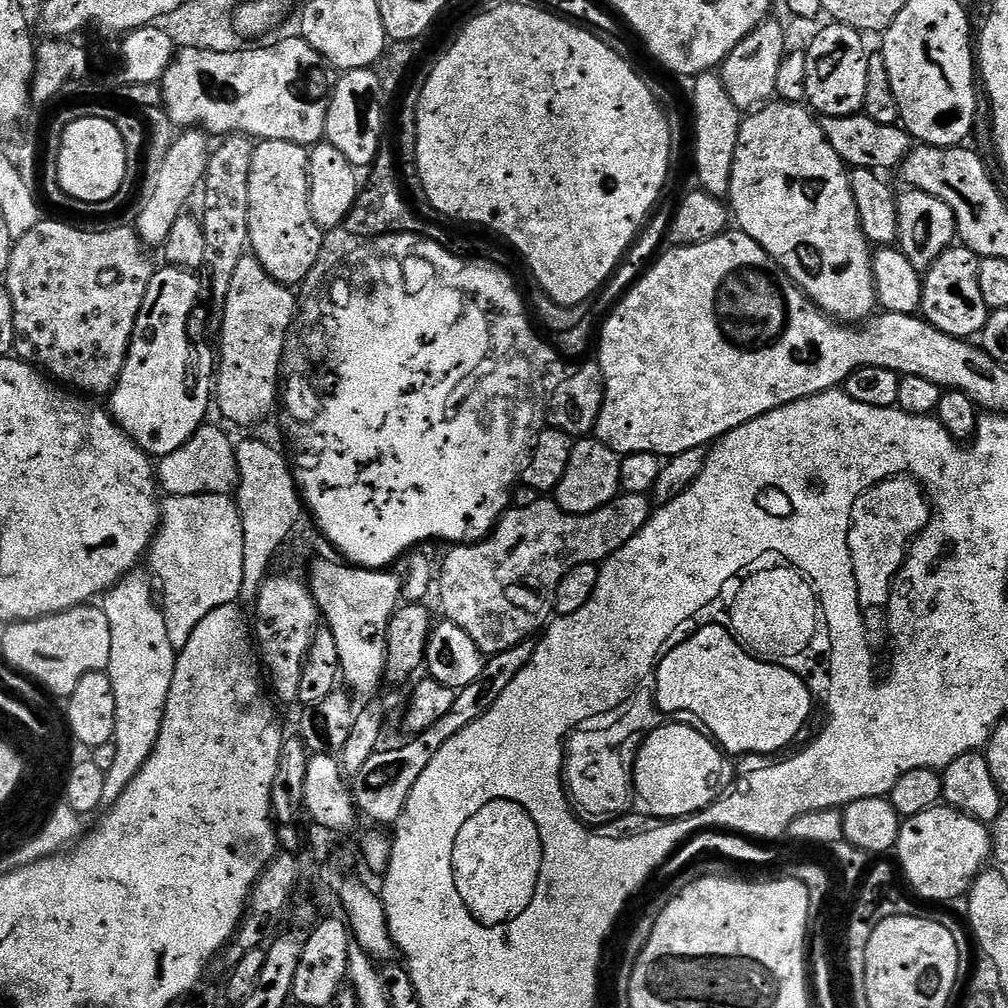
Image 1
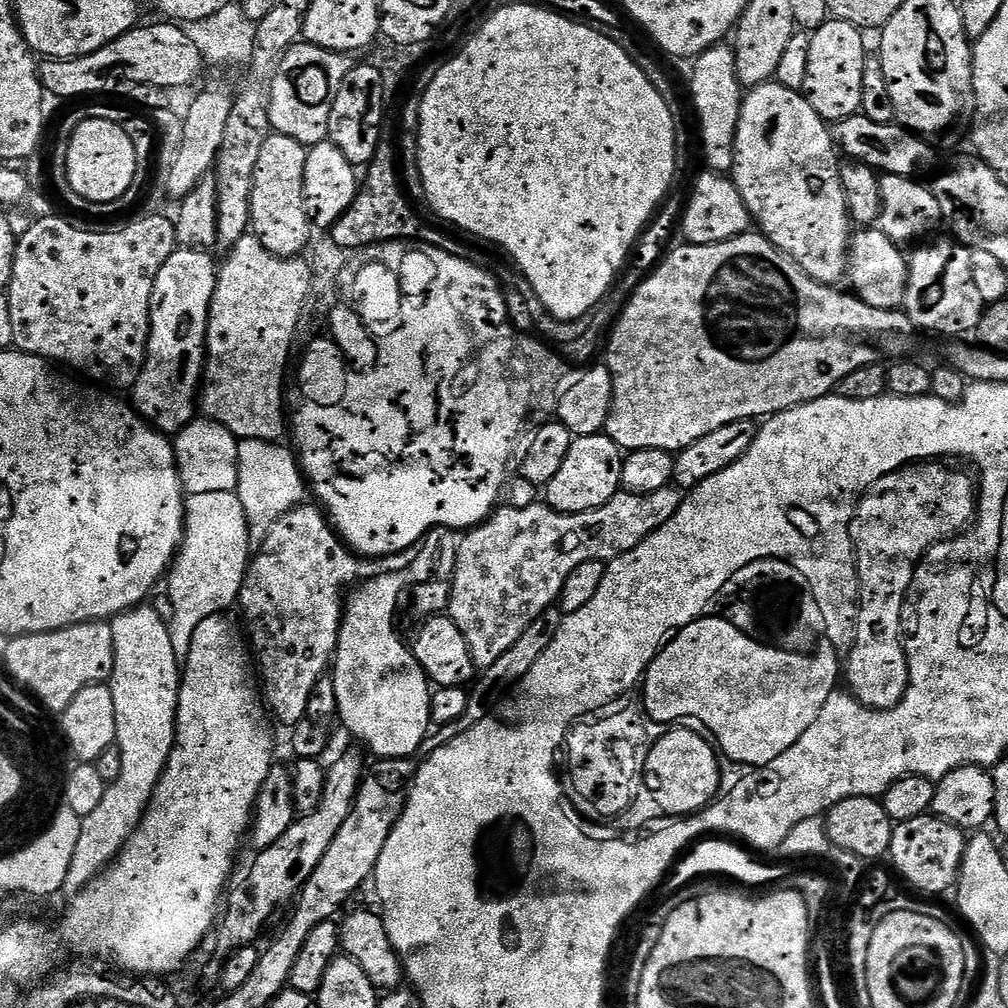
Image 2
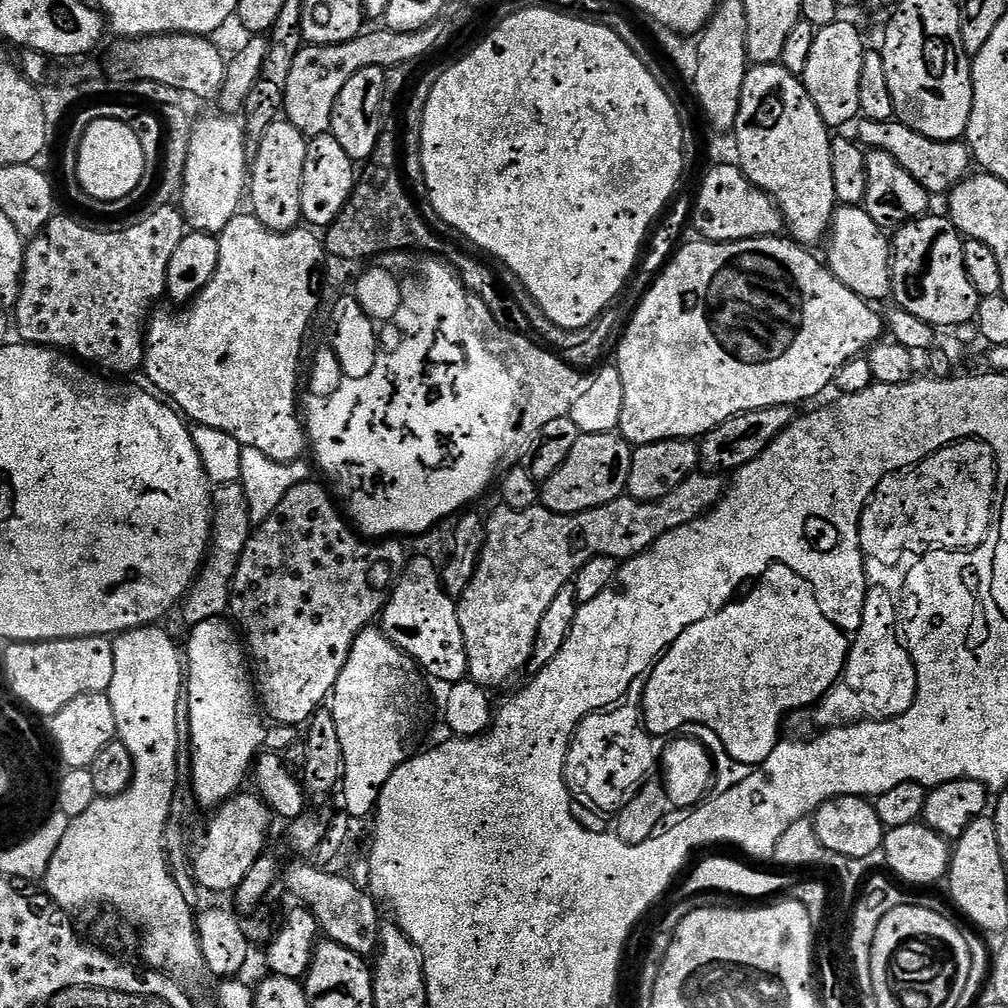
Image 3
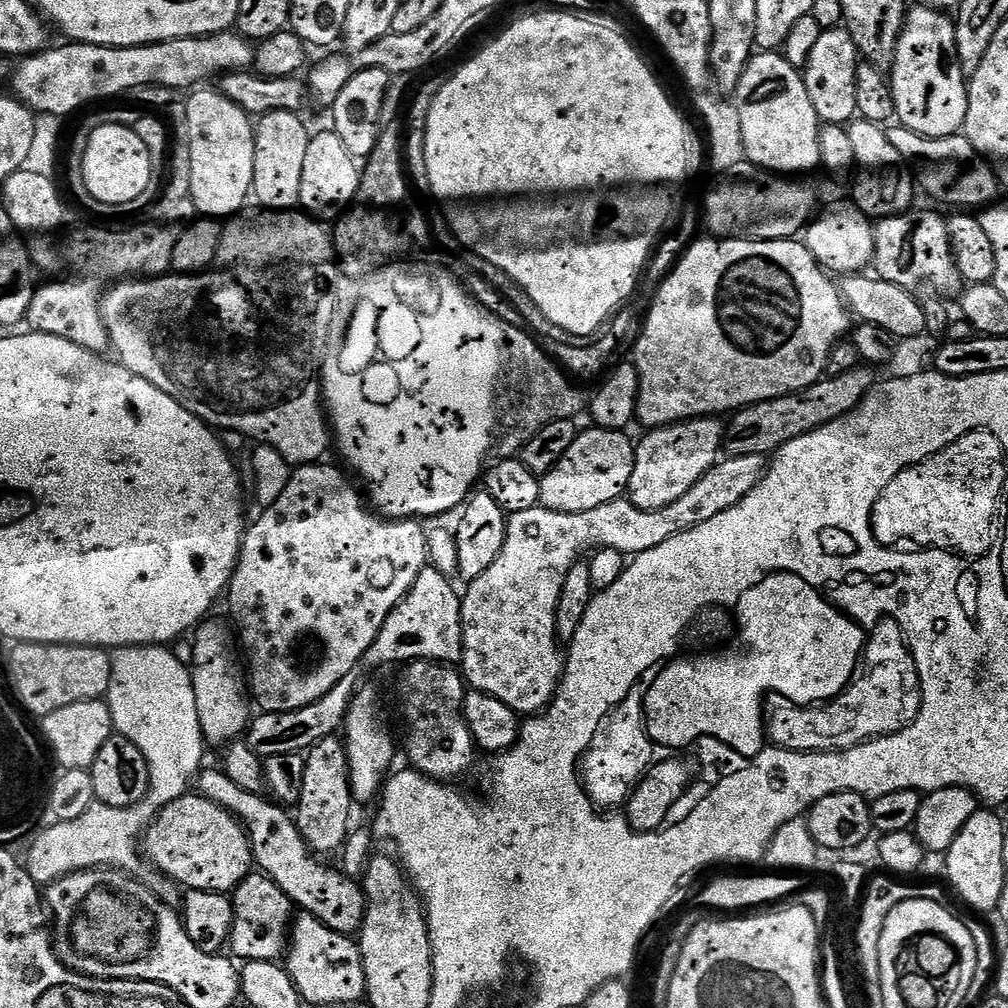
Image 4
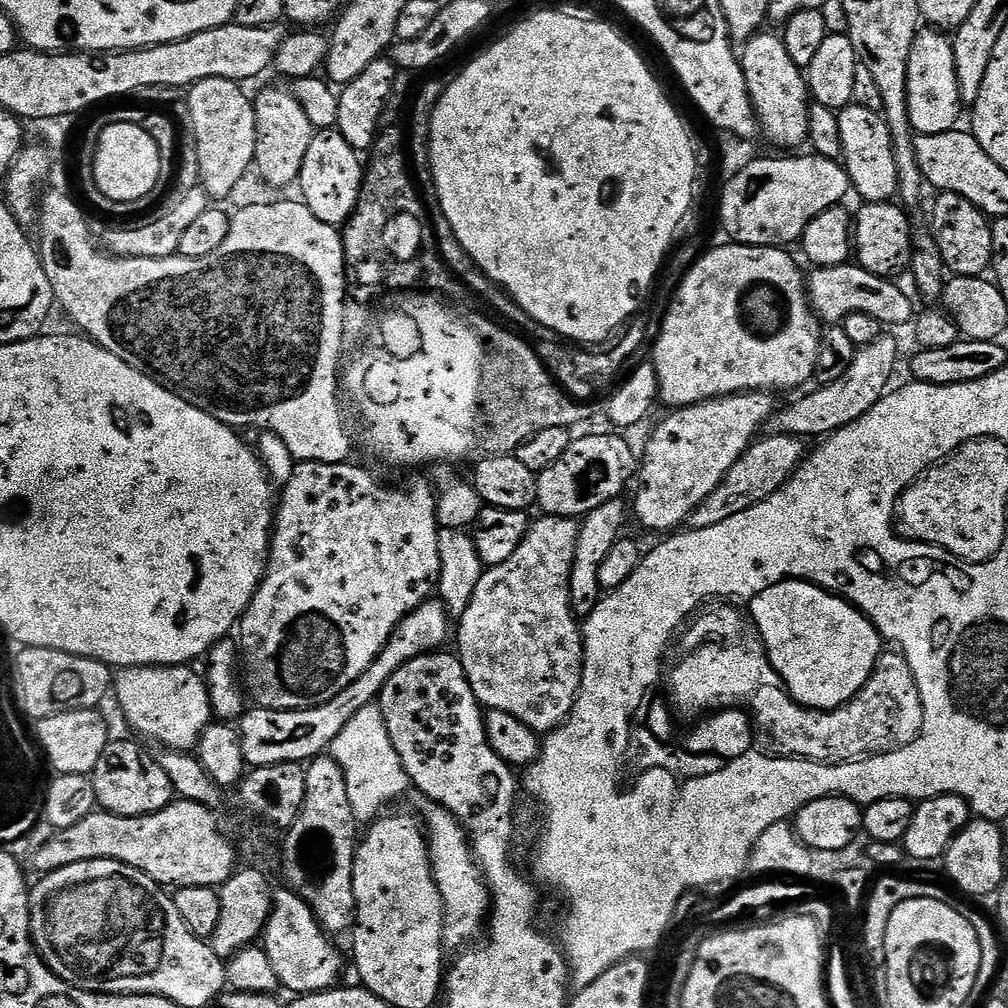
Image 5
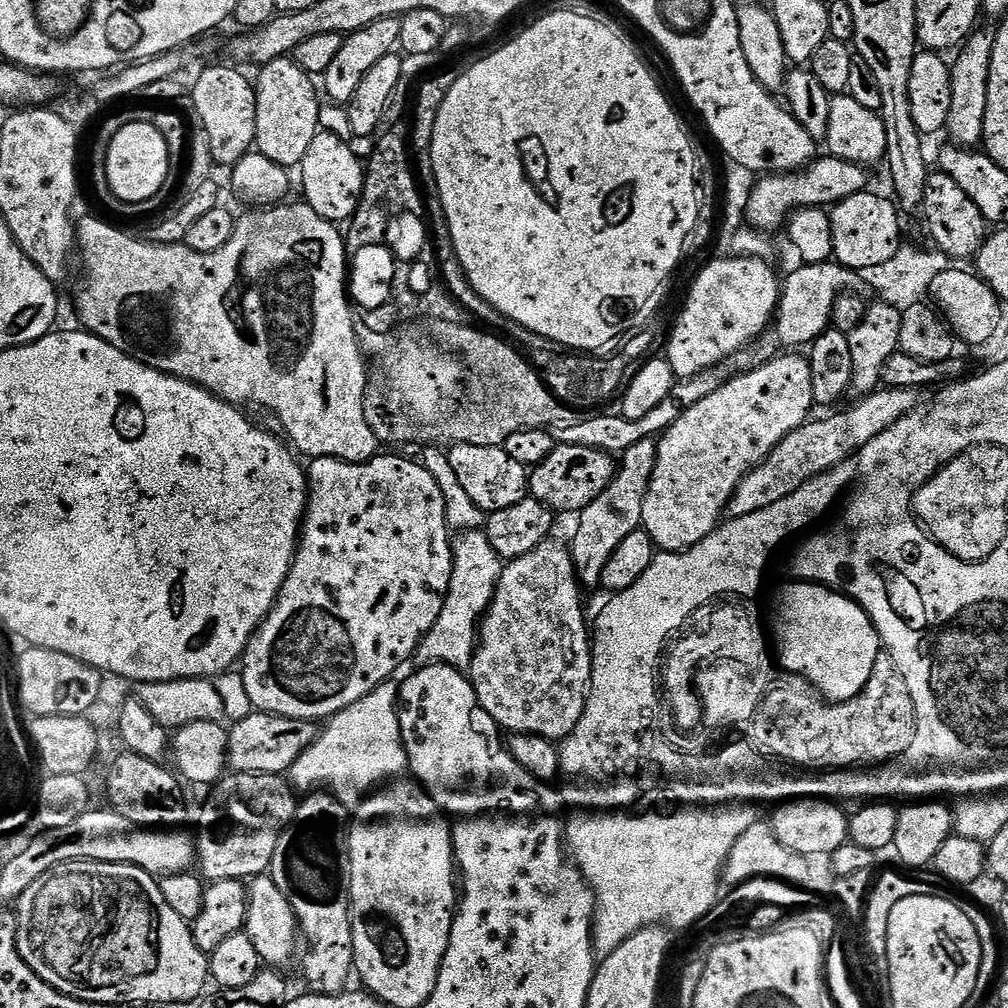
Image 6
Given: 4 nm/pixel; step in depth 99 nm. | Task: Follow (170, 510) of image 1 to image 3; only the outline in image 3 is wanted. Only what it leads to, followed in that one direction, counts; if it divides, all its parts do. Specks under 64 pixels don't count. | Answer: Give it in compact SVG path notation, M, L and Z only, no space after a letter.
M241 483L229 484L217 489L214 494L215 508L213 509L212 539L209 554L204 567L201 568L195 584L189 591L182 604L187 625L197 624L217 619L227 613L231 584L237 572L242 550L252 533L252 525L246 507L245 494Z

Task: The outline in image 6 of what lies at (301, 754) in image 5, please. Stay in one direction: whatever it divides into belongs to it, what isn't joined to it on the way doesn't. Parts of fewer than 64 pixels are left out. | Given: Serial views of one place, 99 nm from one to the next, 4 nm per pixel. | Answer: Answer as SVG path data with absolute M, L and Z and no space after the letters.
M249 711L228 728L228 768L233 773L287 773L298 762L302 750L316 741L318 728L311 720L275 716L272 712Z

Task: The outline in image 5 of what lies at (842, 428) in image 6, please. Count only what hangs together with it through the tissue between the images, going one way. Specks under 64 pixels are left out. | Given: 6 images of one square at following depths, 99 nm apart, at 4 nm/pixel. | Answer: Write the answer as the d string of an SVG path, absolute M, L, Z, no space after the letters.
M768 434L757 439L730 466L726 478L688 517L686 524L689 529L705 528L706 526L718 526L718 522L726 522L726 518L734 518L734 514L742 514L742 510L750 510L750 506L758 506L770 494L778 491L788 479L796 473L806 455L805 441L799 436L782 436Z

